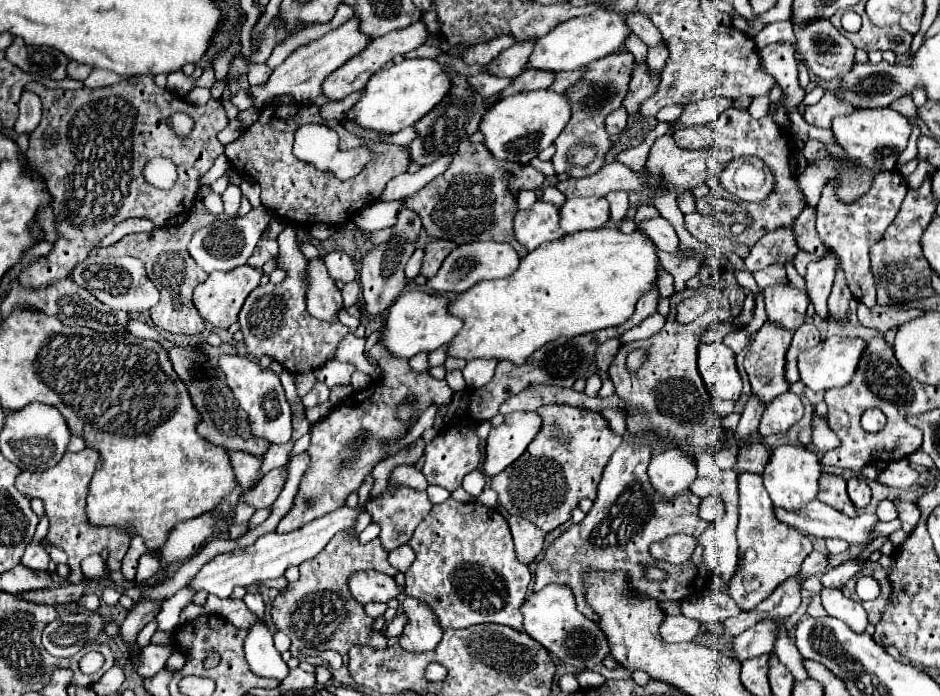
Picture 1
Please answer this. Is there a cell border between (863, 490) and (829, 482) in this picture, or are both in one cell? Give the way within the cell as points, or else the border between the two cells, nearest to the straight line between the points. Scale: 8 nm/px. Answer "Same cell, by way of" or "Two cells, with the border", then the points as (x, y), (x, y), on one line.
Two cells, with the border (846, 477), (848, 495), (850, 496), (852, 503), (854, 503), (854, 505), (857, 508)

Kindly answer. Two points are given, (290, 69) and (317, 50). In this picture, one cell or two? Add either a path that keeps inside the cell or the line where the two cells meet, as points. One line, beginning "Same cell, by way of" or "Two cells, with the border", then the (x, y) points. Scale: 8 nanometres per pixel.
Same cell, by way of (302, 55)

